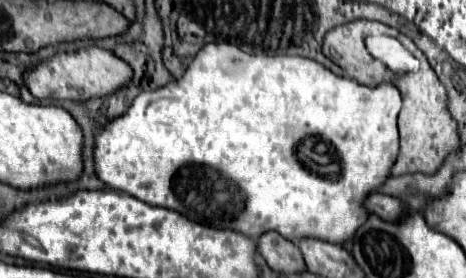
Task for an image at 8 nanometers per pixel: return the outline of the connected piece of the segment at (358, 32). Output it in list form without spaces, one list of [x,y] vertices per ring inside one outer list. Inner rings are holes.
[[[355,20],[355,22],[349,22],[349,24],[341,24],[333,30],[329,30],[325,34],[325,40],[323,40],[323,54],[333,60],[337,66],[341,66],[345,70],[345,76],[359,82],[359,84],[365,84],[365,86],[377,86],[381,84],[389,74],[385,70],[385,66],[381,62],[375,62],[369,52],[365,50],[365,44],[363,44],[363,38],[369,36],[369,34],[387,34],[387,36],[395,36],[399,40],[409,40],[407,36],[403,36],[399,30],[395,28],[389,28],[381,22],[373,22],[373,20]]]

